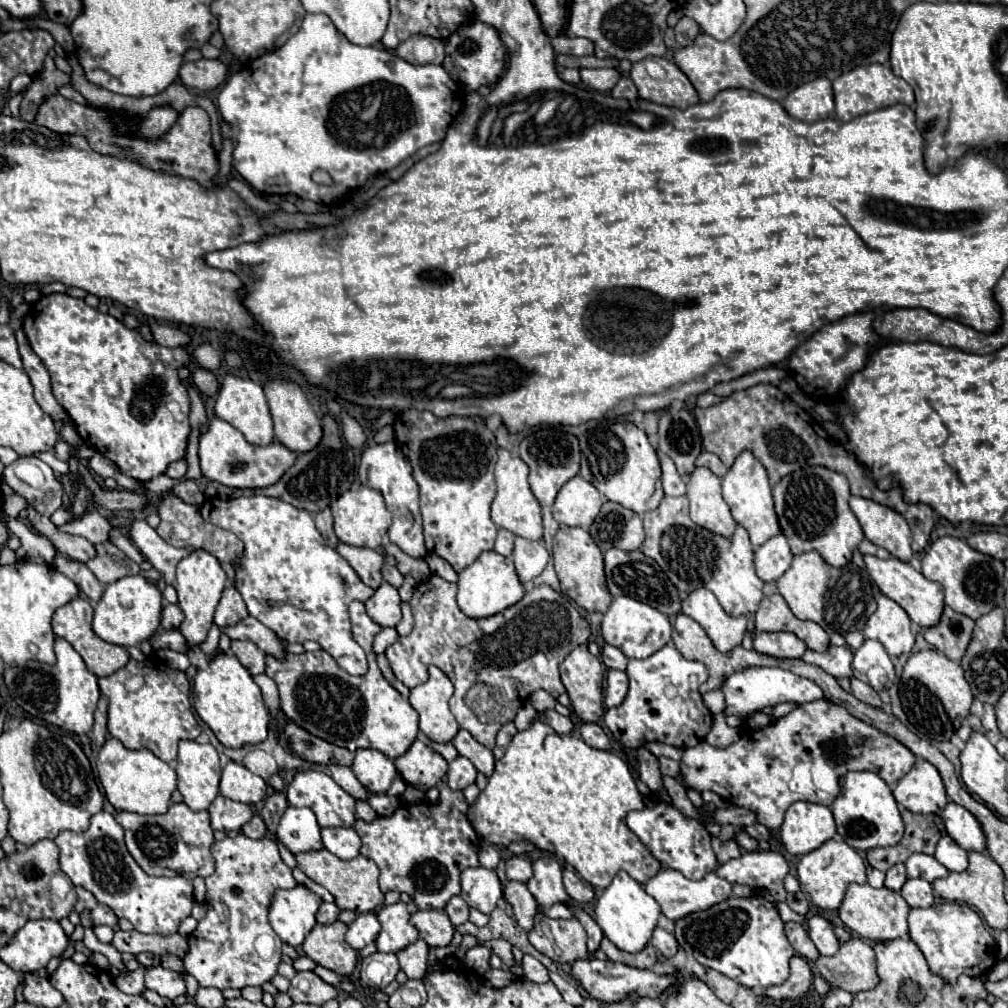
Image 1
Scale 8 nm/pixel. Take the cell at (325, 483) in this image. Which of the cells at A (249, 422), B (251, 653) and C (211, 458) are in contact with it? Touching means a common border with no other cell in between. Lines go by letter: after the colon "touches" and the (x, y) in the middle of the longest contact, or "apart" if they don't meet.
A: apart
B: apart
C: touches (230, 486)

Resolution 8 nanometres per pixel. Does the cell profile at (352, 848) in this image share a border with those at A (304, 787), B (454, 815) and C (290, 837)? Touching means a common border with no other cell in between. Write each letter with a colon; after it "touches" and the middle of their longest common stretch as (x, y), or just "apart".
A: touches (338, 826)
B: touches (359, 837)
C: touches (321, 838)

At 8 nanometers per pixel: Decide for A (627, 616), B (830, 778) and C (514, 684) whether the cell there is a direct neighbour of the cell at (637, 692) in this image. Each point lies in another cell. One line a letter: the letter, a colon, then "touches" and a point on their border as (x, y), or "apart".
A: touches (652, 653)
B: touches (694, 745)
C: apart

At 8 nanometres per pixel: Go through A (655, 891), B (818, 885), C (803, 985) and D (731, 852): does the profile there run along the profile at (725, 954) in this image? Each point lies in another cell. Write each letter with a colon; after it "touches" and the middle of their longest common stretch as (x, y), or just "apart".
A: touches (701, 910)
B: apart
C: touches (781, 982)
D: apart

